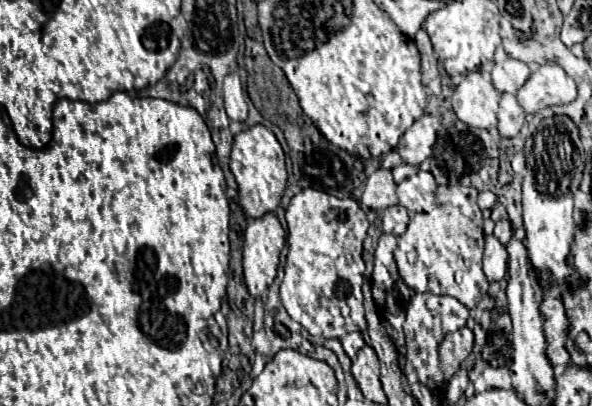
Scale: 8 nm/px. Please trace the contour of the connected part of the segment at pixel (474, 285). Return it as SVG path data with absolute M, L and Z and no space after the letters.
M447 184L439 186L437 192L435 190L435 206L427 212L409 216L409 212L403 206L391 206L383 212L383 232L393 234L397 238L395 262L403 282L411 290L453 296L467 308L475 308L481 296L487 292L489 280L481 270L483 258L481 212L475 212L479 210L475 200L477 200L475 188Z

